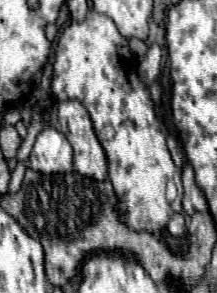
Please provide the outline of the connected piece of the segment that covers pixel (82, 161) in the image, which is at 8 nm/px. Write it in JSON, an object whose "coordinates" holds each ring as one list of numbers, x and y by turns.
{"coordinates":[[66,100,58,104,60,132,74,148,74,170,86,174,98,182,106,180,108,166,104,150,94,134,86,108,78,100]]}

